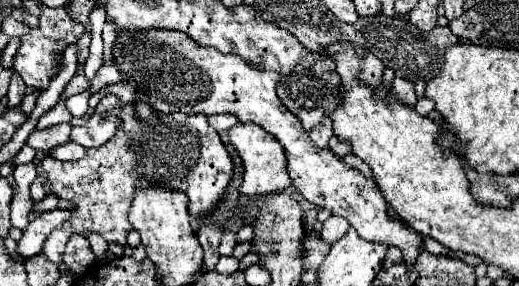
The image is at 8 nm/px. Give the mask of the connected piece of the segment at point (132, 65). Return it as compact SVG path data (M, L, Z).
M146 30L134 36L122 36L114 44L114 64L128 74L140 90L146 92L150 104L154 110L162 114L172 114L172 112L184 112L184 114L236 114L240 122L252 122L262 126L268 134L272 134L284 148L286 154L286 172L292 178L292 186L314 206L318 208L328 208L332 214L338 214L346 218L356 232L368 240L368 242L382 242L388 246L396 246L402 250L404 258L408 264L412 264L418 256L418 250L422 246L422 236L414 230L408 230L402 222L394 222L386 214L386 200L382 192L378 190L374 180L366 180L358 170L348 168L342 158L332 154L332 150L318 148L310 138L308 132L300 126L300 120L292 116L286 106L278 100L276 96L276 82L280 80L278 74L270 70L256 70L250 68L246 62L242 62L238 56L232 54L222 54L216 48L202 48L200 44L192 42L192 38L184 32L174 32L174 30Z

